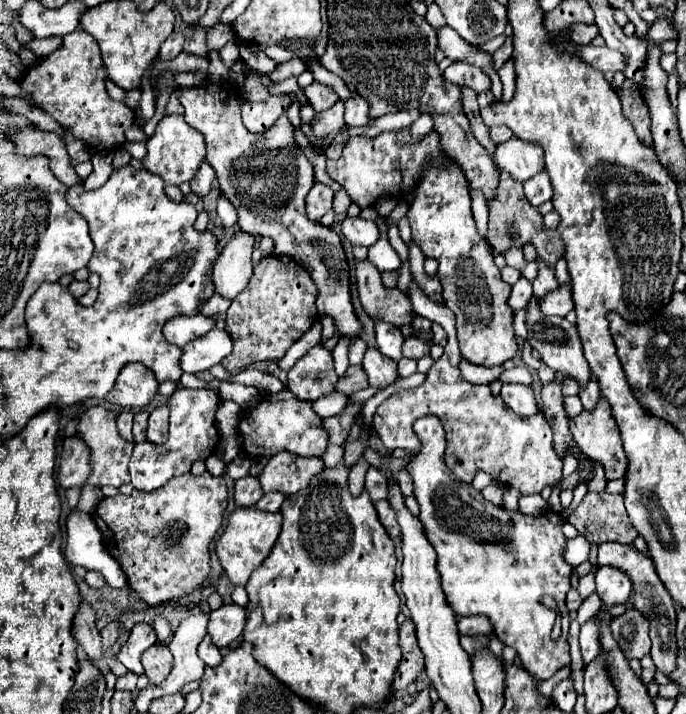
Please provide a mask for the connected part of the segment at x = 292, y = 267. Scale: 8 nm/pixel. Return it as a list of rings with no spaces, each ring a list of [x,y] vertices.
[[[270,255],[264,257],[248,287],[232,299],[232,305],[226,311],[226,331],[234,341],[234,349],[228,357],[222,359],[226,371],[240,371],[254,361],[272,361],[282,359],[292,343],[304,335],[312,323],[318,319],[316,315],[316,285],[308,271],[300,267],[288,255]]]

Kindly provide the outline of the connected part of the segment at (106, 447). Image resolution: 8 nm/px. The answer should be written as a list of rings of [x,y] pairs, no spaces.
[[[90,407],[84,413],[80,413],[80,425],[78,425],[78,435],[88,443],[92,451],[92,475],[88,485],[94,487],[104,487],[104,485],[114,485],[120,487],[122,483],[130,483],[128,477],[128,459],[132,455],[134,443],[126,441],[120,437],[116,431],[116,411],[104,409],[104,407]]]

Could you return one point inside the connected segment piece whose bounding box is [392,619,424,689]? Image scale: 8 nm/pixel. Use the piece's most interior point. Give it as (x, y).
(412, 665)

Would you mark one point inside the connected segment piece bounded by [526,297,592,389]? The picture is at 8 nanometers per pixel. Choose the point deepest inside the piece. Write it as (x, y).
(556, 338)

